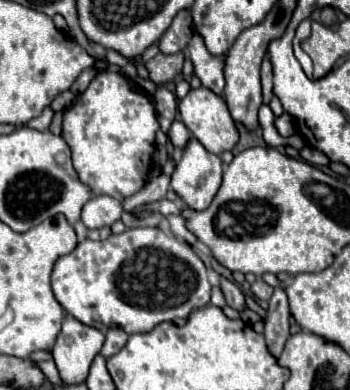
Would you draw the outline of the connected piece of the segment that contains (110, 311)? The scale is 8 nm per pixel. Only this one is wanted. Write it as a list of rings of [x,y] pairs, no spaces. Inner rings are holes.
[[[155,227],[127,229],[119,235],[111,235],[105,241],[91,241],[91,239],[81,241],[73,253],[63,255],[55,263],[51,285],[63,309],[81,323],[103,329],[121,327],[129,335],[147,333],[163,321],[185,325],[189,313],[193,309],[209,305],[211,299],[211,283],[207,279],[205,263],[185,241]]]

